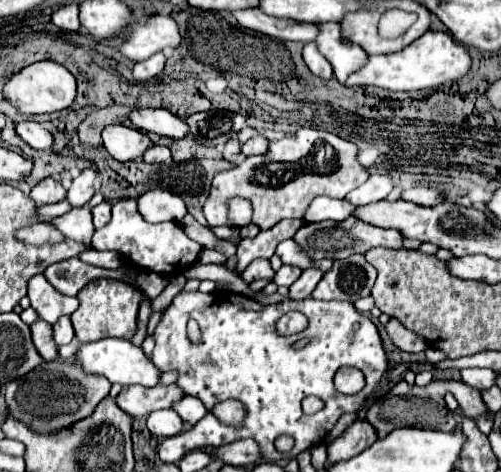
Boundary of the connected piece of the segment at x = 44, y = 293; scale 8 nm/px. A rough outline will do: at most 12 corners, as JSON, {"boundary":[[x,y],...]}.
{"boundary":[[43,274],[29,280],[27,296],[37,314],[55,324],[79,306]]}

